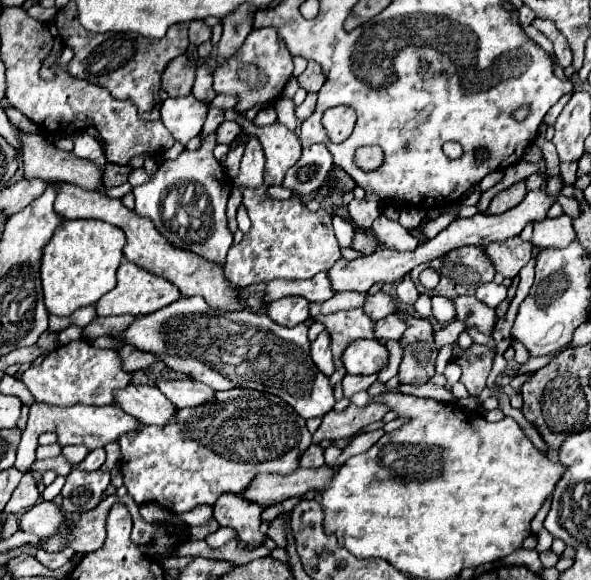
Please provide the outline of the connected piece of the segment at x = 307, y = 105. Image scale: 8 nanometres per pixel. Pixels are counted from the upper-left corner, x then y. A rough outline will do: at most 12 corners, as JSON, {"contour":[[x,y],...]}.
{"contour":[[308,93],[304,103],[296,107],[296,117],[306,119],[314,111],[316,93]]}

